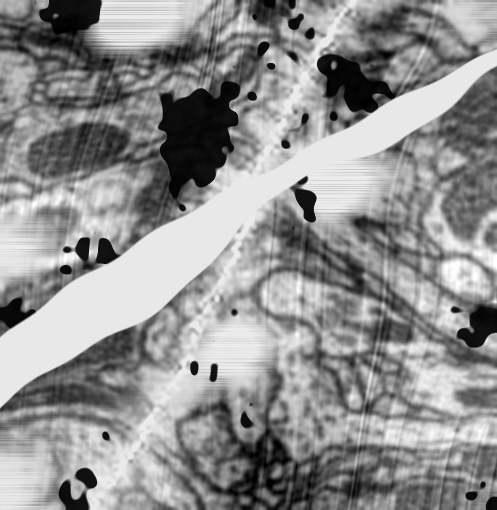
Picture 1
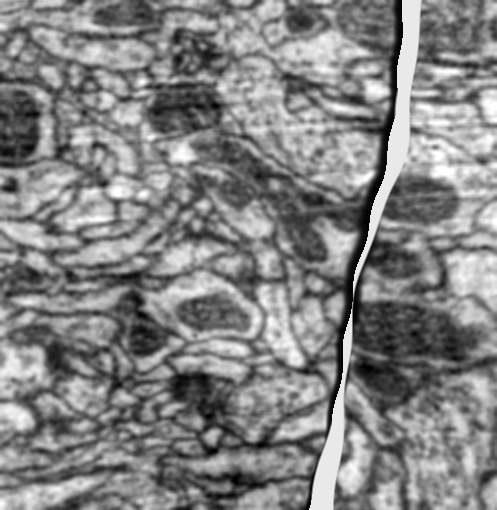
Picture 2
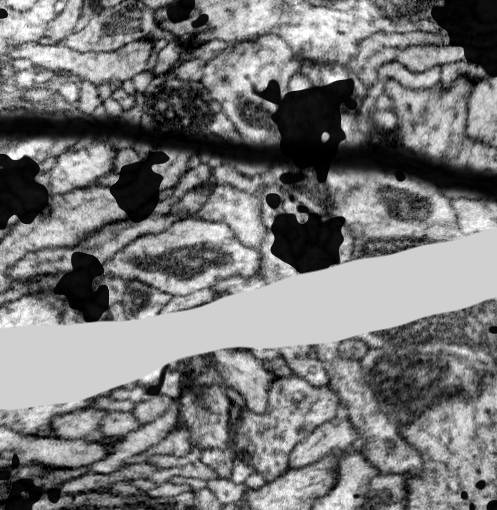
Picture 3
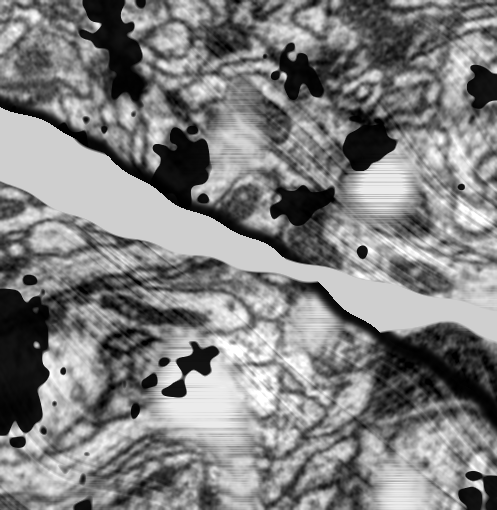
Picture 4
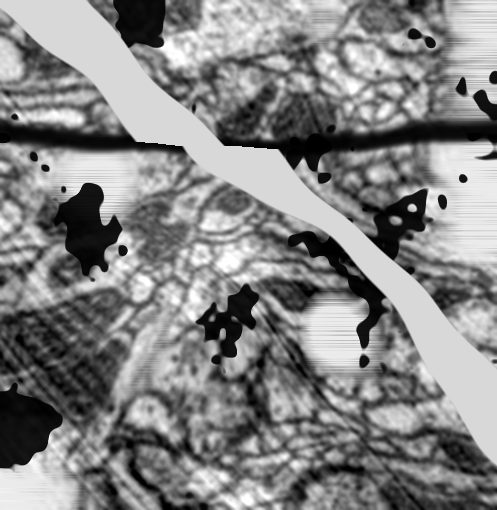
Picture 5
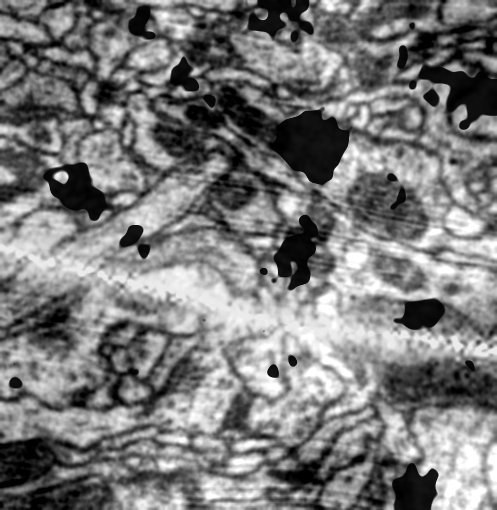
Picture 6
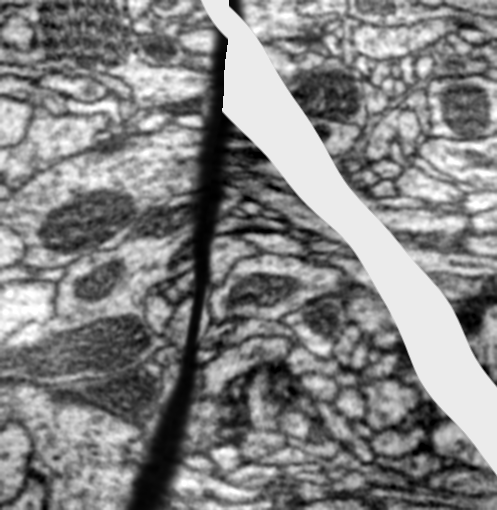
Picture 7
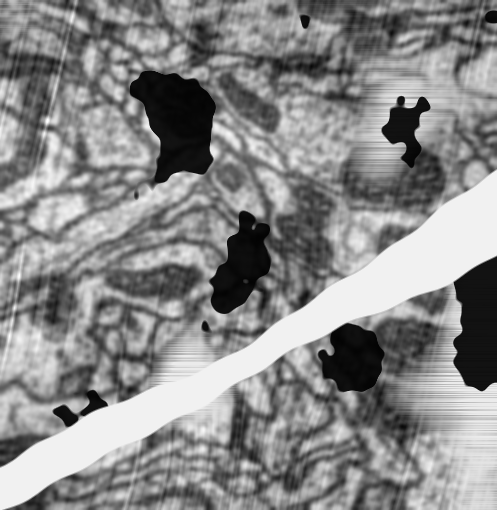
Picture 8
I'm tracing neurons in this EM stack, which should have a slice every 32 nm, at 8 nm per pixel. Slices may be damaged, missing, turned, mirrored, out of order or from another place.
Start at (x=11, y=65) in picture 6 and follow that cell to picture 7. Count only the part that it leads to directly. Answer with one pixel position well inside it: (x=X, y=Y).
(x=462, y=49)

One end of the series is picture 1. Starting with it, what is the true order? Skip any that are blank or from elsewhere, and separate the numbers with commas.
1, 4, 6, 8, 5, 3, 7, 2

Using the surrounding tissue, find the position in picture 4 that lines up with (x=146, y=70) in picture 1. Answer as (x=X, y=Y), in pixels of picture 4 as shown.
(x=352, y=81)

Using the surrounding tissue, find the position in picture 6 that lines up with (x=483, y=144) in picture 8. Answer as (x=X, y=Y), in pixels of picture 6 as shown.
(x=462, y=194)

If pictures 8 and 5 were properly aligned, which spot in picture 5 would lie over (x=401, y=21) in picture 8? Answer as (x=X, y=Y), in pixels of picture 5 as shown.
(x=70, y=95)

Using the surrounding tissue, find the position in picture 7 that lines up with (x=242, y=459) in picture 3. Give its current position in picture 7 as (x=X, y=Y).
(x=217, y=443)

